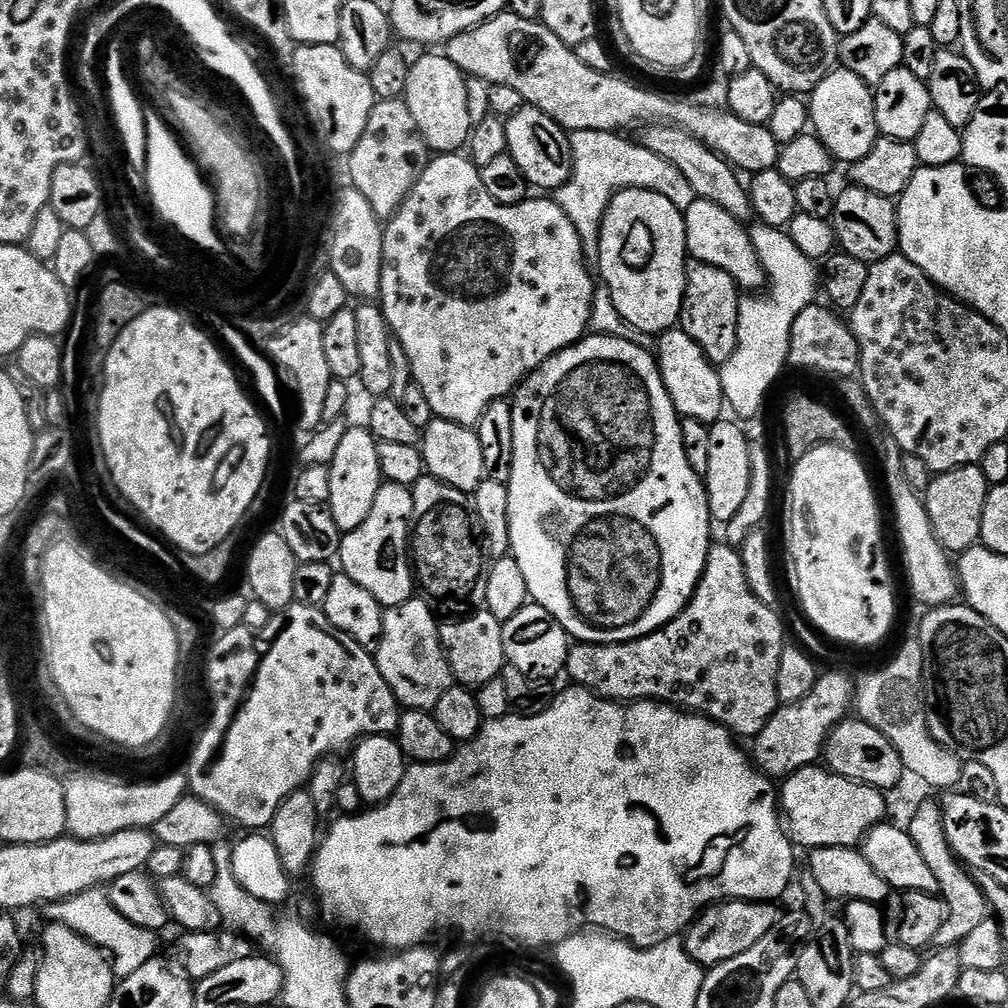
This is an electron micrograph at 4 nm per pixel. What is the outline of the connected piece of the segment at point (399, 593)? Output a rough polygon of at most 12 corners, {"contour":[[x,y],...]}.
{"contour":[[381,483],[343,533],[343,575],[385,609],[413,599],[411,488]]}

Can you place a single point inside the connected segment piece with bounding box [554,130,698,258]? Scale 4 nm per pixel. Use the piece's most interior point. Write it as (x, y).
(603, 163)

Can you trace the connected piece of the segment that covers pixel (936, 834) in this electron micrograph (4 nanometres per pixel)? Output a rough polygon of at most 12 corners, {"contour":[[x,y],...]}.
{"contour":[[939,803],[918,805],[906,831],[922,850],[948,920],[935,947],[957,947],[989,920],[973,873],[951,848]]}

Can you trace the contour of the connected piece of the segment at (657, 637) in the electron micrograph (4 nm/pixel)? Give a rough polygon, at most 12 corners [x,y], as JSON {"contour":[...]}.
{"contour":[[713,543],[690,602],[566,676],[755,738],[781,707],[779,611]]}

